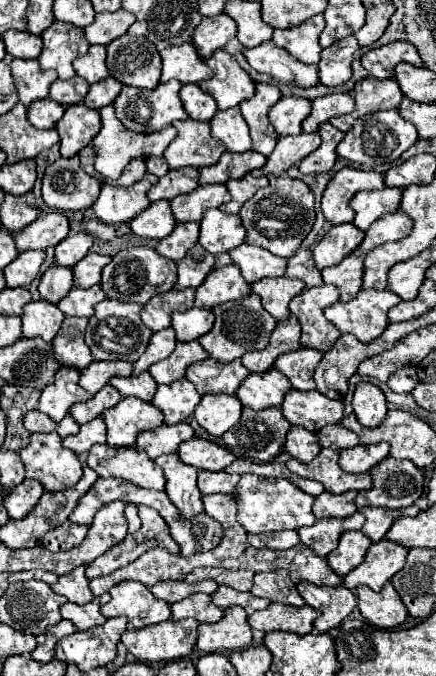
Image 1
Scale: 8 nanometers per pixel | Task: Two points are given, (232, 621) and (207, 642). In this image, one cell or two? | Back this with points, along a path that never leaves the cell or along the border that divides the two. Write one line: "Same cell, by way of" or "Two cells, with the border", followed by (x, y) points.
Same cell, by way of (210, 646)

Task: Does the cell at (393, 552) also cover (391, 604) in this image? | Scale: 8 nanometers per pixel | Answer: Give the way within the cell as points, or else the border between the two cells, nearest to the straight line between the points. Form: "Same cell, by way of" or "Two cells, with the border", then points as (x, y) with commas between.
Two cells, with the border (355, 592), (359, 586), (368, 586), (370, 589), (378, 592), (382, 590), (386, 583), (391, 582)

